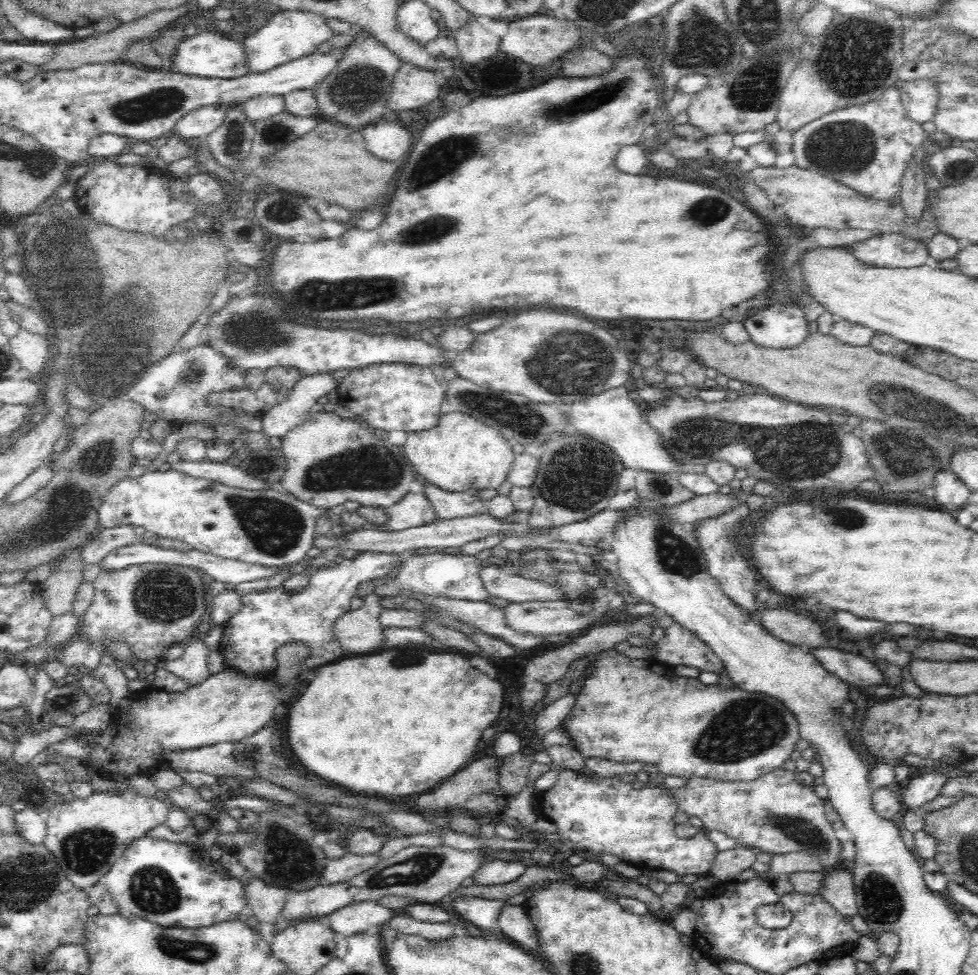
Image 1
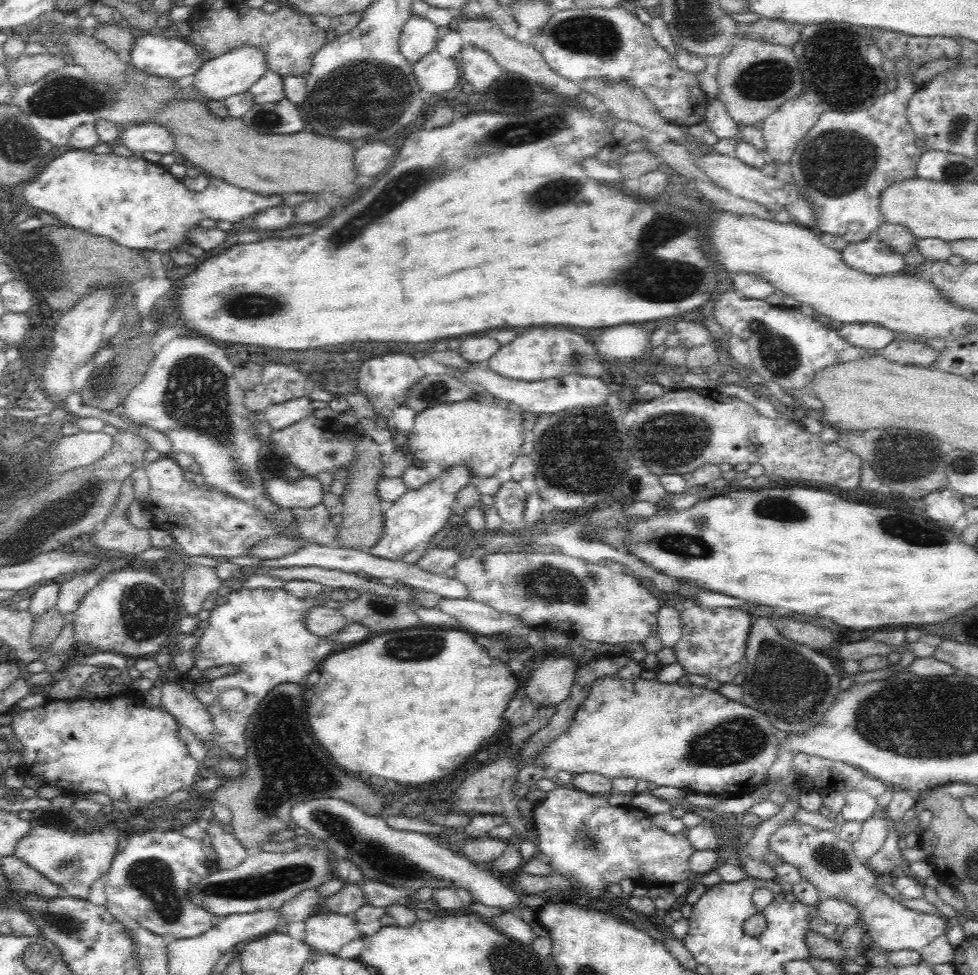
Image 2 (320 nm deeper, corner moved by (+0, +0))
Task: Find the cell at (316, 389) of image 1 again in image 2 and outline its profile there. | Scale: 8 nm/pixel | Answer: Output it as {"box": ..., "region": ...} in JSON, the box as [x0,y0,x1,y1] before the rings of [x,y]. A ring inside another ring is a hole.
{"box":[265,397,313,430],"region":[[[308,397],[270,406],[266,411],[265,420],[273,430],[282,430],[300,422],[313,414],[312,400]]]}

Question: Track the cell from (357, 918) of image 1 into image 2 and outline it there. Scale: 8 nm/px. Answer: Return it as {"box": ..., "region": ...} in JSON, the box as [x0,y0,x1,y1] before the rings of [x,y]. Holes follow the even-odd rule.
{"box":[302,913,363,956],"region":[[[324,913],[305,920],[305,934],[302,941],[312,954],[337,956],[345,944],[363,936],[354,919],[349,915]]]}

